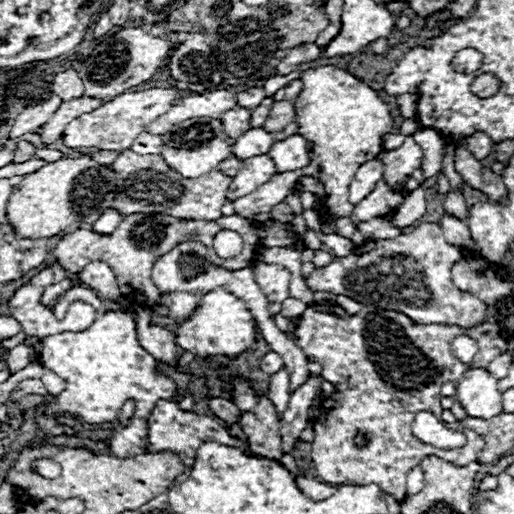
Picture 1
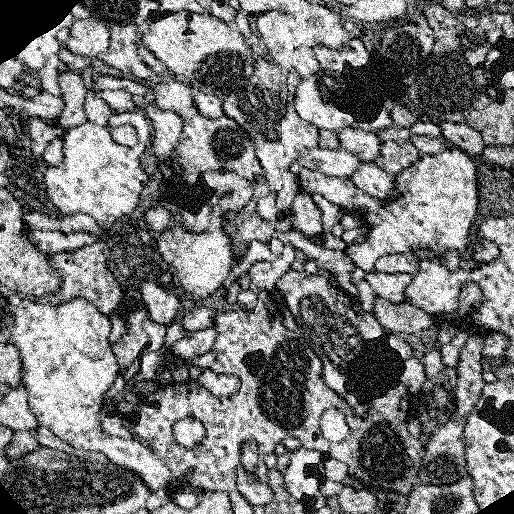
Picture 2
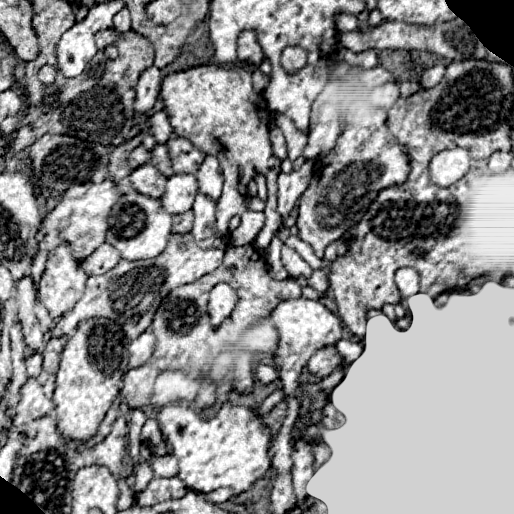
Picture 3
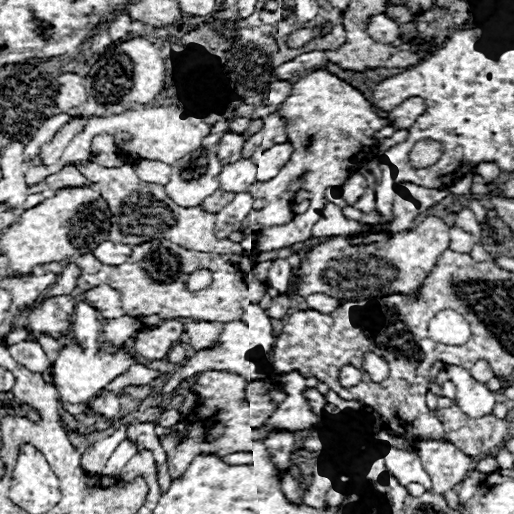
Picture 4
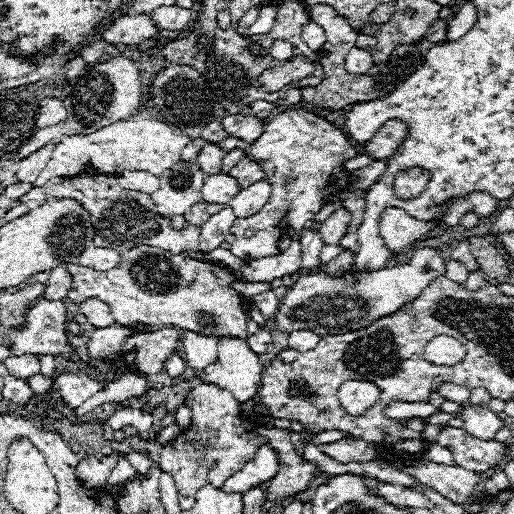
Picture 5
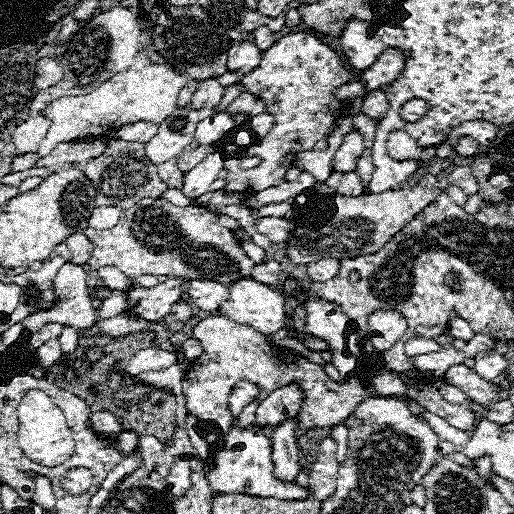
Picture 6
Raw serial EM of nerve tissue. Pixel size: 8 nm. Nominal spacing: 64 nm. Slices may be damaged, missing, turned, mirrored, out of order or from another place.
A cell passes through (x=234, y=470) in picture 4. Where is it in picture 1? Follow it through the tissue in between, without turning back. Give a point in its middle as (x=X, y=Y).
(x=251, y=502)

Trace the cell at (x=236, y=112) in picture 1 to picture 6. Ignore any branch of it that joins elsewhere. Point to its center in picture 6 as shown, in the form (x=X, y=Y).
(x=208, y=95)

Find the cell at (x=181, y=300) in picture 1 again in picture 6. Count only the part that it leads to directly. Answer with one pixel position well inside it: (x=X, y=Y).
(x=209, y=296)

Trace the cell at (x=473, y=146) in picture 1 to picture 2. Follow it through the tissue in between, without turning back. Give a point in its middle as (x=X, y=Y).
(x=495, y=345)

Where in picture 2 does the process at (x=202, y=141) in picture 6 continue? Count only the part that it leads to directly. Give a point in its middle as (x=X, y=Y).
(x=364, y=146)

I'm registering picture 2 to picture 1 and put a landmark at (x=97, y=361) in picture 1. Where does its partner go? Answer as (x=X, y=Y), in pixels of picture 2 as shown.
(x=99, y=173)

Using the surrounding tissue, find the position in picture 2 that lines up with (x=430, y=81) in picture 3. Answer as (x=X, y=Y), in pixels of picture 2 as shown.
(x=412, y=421)

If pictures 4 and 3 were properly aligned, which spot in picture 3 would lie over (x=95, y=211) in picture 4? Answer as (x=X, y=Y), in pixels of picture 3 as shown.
(x=101, y=339)

